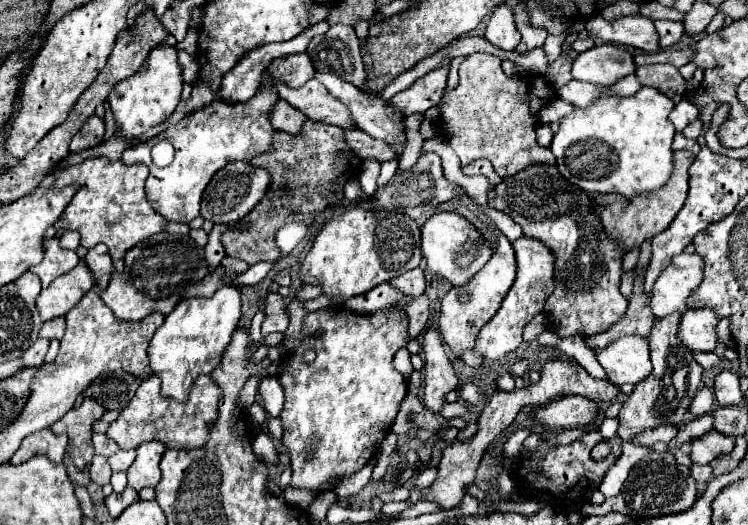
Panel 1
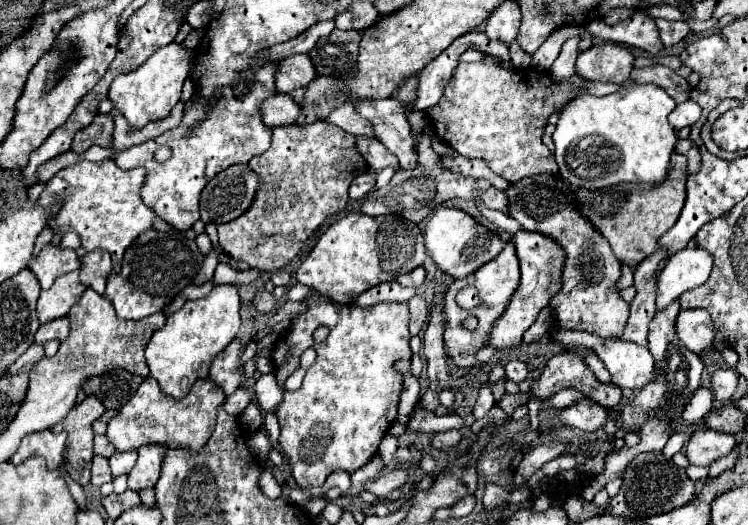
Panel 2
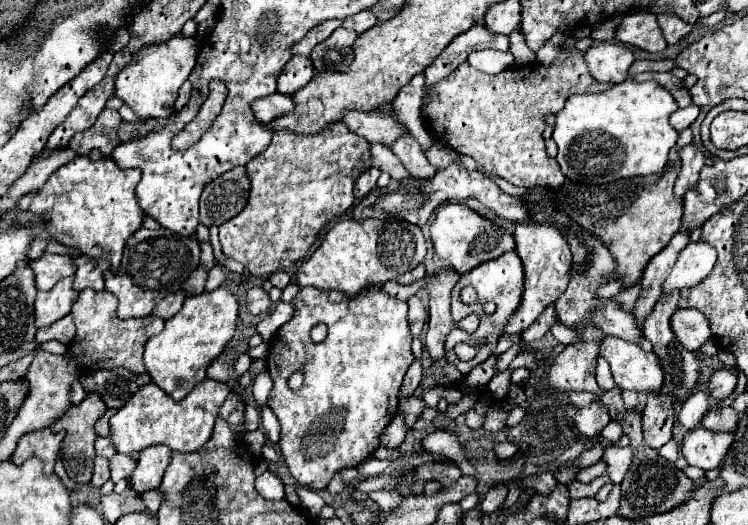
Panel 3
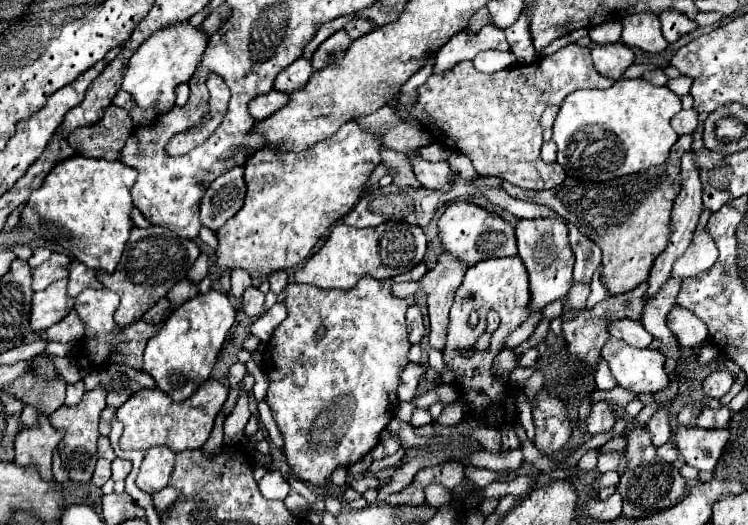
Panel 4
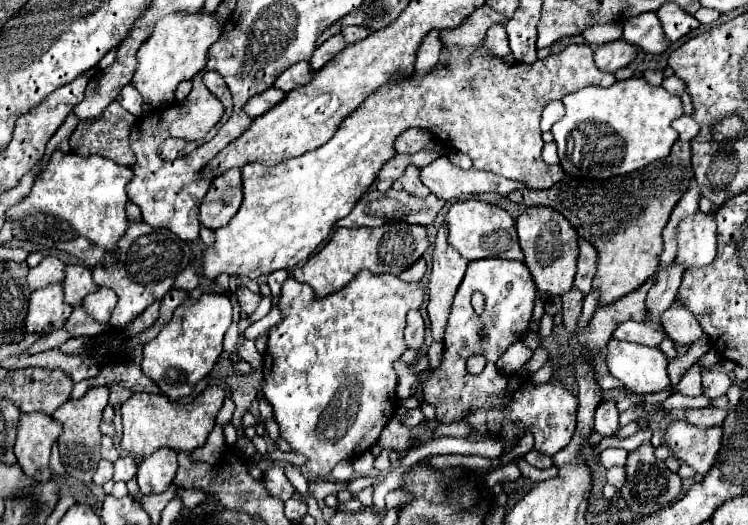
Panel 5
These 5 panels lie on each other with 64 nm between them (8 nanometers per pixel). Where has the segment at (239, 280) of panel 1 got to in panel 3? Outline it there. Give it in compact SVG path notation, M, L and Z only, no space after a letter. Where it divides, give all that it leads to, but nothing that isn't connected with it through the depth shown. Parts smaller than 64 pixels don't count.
M215 265L208 273L208 280L206 281L205 291L211 292L218 288L226 279L226 273Z

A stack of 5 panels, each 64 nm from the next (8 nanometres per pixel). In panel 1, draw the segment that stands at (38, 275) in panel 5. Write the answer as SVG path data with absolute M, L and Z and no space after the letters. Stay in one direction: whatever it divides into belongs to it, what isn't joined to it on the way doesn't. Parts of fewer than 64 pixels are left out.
M54 236L54 238L46 240L44 260L36 268L30 268L30 270L42 280L42 288L46 288L46 286L50 286L50 282L54 278L58 278L58 276L66 274L68 270L72 270L78 262L80 262L80 258L76 256L76 252L62 250L60 240Z

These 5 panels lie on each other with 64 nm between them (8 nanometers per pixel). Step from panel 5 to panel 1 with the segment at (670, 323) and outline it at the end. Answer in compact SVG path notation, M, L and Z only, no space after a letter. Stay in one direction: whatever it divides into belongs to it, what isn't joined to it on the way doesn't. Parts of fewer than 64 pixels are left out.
M688 310L678 328L678 338L690 348L698 352L714 352L718 346L718 316L710 310Z

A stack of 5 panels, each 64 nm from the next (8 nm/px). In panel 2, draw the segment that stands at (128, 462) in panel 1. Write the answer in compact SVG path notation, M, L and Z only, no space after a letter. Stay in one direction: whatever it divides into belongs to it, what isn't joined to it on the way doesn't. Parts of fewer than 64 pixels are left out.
M116 452L110 456L110 468L112 468L112 476L120 476L120 474L128 474L132 470L132 466L136 464L136 452Z

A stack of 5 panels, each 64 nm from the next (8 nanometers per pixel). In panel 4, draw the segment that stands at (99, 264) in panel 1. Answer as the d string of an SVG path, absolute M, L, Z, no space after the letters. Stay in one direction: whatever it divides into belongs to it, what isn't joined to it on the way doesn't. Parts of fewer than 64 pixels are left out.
M72 260L70 262L70 276L68 276L68 292L72 298L76 298L84 288L94 288L94 290L100 290L104 288L104 284L96 278L96 272L94 268L88 268L86 264L82 264L80 260Z

